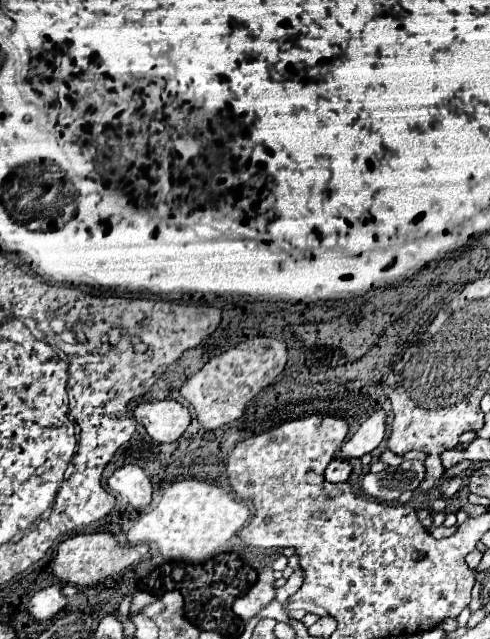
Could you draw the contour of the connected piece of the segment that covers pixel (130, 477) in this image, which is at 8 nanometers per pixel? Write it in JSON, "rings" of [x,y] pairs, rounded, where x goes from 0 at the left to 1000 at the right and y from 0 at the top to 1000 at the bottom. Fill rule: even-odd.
{"rings":[[[257,728],[237,734],[220,750],[220,762],[241,775],[253,775],[261,787],[278,797],[298,793],[310,784],[310,756],[282,728]]]}

